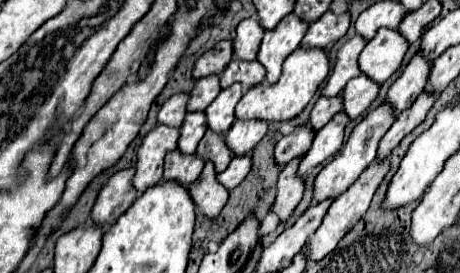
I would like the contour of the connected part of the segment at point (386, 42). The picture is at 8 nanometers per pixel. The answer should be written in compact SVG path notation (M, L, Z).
M379 29L359 55L359 69L375 83L387 81L407 53L407 41L395 29Z

